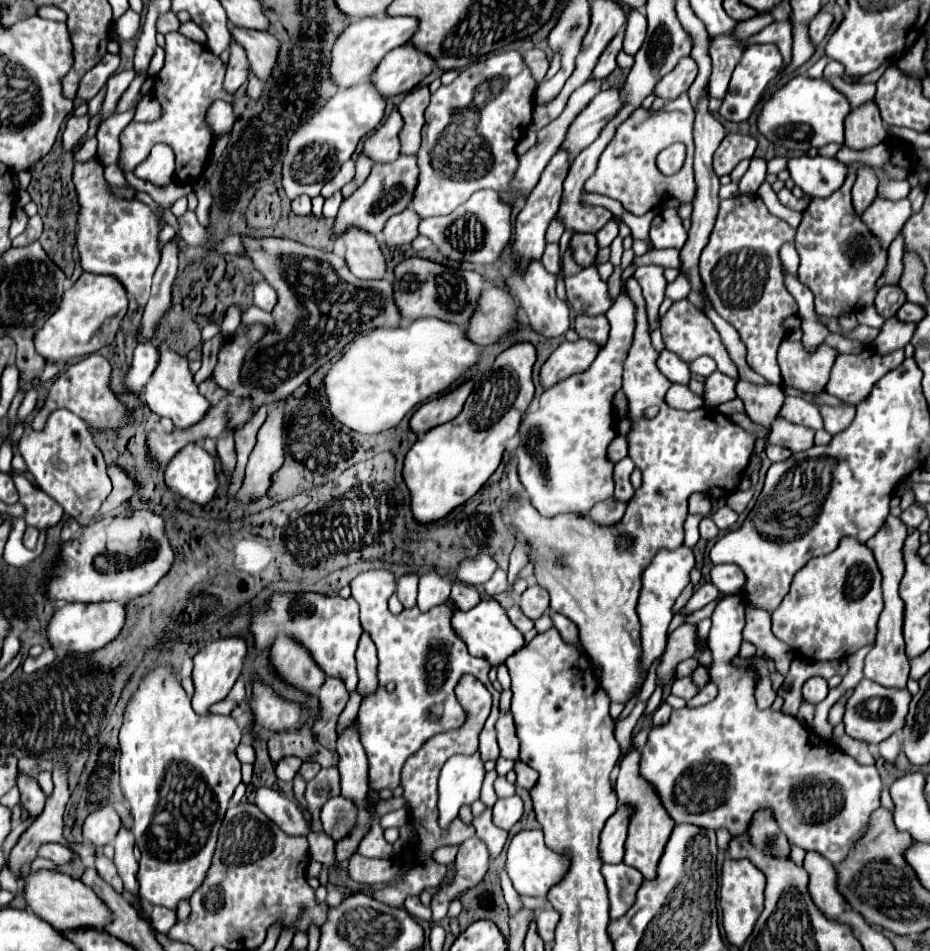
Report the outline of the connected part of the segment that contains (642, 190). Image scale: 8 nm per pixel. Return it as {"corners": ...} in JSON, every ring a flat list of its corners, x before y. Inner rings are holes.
{"corners":[[681,94,679,98,667,102,655,112,637,108,617,128,615,140,611,140,611,144,603,150,595,174,585,182,585,192,595,192,615,198,623,204,625,210,637,216,653,210,655,204,661,204,667,198,677,198,681,200,681,204,691,204,697,192,695,174,693,174,693,134,691,134,693,108,685,110,683,102,689,102,687,94],[673,142,683,142,687,146,687,160,677,174,665,176,659,172,655,164,655,156]]}

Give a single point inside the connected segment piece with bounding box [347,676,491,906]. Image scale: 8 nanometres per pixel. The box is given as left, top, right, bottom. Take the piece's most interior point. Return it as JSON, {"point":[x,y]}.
{"point":[416,871]}

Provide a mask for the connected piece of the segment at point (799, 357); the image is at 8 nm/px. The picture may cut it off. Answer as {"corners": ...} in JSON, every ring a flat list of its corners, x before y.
{"corners":[[785,338,777,354,783,386,793,386,813,394,823,392,837,356,839,352,827,344,821,344,817,352,809,354,801,342]]}

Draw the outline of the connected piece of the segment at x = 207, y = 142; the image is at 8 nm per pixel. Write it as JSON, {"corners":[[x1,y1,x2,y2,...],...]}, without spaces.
{"corners":[[169,32,165,36,165,66,155,80,153,94,163,106,163,116,155,122,129,122,119,136,121,152,119,152,119,168,121,172,133,172,137,164,141,164,151,148,159,142,171,146,175,150,177,162,177,180,179,182,197,182,203,174,209,148,213,144,213,134,205,124,205,110,211,106,213,100,225,98,223,90,223,76,225,64,219,56,211,54,203,44,197,44,185,38,179,32]]}

